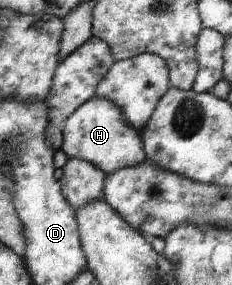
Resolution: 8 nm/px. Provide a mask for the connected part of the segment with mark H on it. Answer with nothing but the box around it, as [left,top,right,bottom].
[61,95,146,175]

